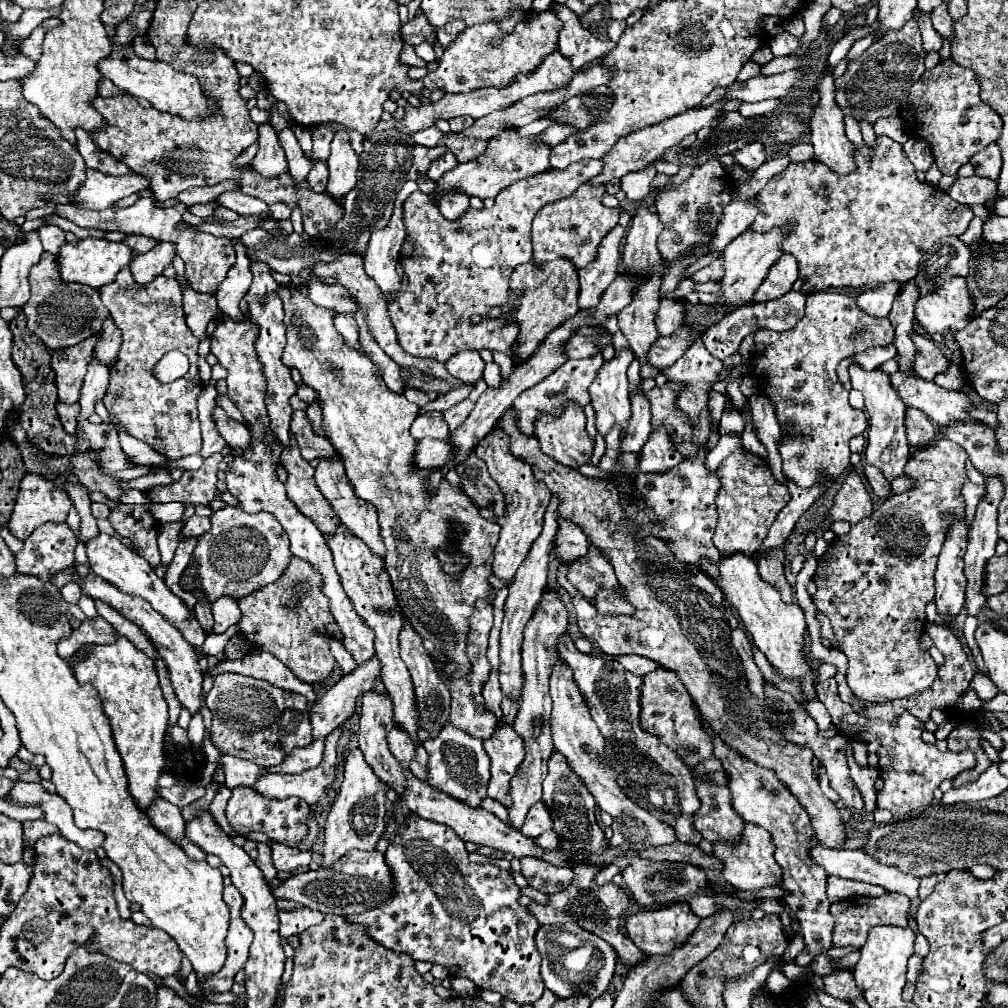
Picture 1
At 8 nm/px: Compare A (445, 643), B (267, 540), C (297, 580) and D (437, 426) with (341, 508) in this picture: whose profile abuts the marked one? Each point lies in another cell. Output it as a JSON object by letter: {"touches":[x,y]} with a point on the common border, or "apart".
{"A":{"touches":[366,501]},"B":"apart","C":"apart","D":"apart"}

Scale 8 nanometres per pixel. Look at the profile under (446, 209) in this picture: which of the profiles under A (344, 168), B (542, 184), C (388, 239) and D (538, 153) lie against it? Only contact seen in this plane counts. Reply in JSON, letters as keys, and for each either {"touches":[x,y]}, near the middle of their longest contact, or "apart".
{"A":"apart","B":{"touches":[447,217]},"C":"apart","D":{"touches":[455,188]}}

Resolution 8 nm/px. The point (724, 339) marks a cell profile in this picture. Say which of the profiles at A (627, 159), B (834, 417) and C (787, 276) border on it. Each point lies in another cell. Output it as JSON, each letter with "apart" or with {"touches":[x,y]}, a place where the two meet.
{"A":"apart","B":{"touches":[791,327]},"C":{"touches":[772,299]}}

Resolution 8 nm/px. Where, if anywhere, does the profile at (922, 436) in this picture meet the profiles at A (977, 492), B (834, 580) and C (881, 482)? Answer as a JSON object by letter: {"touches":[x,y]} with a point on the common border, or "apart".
{"A":"apart","B":{"touches":[927,445]},"C":"apart"}

